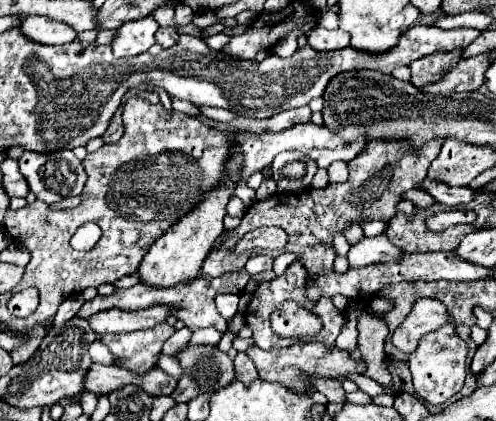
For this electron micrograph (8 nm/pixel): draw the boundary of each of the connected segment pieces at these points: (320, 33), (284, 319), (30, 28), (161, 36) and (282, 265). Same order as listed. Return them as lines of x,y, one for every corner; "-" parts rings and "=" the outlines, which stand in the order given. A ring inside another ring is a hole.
314,27
308,33
308,45
316,51
336,51
336,49
348,47
348,33
340,29
328,31
324,27
=
286,301
272,315
272,329
280,337
314,337
322,328
322,322
314,313
=
26,17
22,29
26,37
44,45
64,45
76,41
76,31
70,25
50,17
=
160,27
158,33
156,33
156,41
158,41
164,49
168,49
168,47
172,47
172,45
178,43
178,31
176,31
176,29
164,29
164,27
=
282,253
282,255
278,255
273,263
273,271
276,273
276,276
282,275
296,259
300,259
298,253

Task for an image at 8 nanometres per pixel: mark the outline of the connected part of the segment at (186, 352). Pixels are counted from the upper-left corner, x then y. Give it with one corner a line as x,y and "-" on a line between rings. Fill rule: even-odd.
188,343
176,353
176,359
182,365
178,387
170,395
176,403
190,403
202,393
214,393
216,389
232,383
236,377
234,361
228,357
228,353
216,351
216,355
210,355
210,359
200,361
192,347
194,343

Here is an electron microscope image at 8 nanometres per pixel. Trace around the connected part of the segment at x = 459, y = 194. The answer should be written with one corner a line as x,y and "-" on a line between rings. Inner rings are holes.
426,177
426,179
418,185
418,189
420,189
420,191
426,191
428,195
432,195
438,203
444,203
444,205
450,205
450,207
468,203
468,201
472,201
472,197
474,197
474,191
468,189
468,187
452,187
452,185
448,185
448,183
442,183
442,181
430,179
430,177

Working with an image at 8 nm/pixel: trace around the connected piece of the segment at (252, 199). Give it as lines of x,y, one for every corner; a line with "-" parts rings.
246,181
244,183
240,183
238,187
236,187
236,191
234,191
242,201
244,201
244,205
246,207
250,207
250,205
254,205
256,203
256,191
254,189
250,189
248,185
246,185

